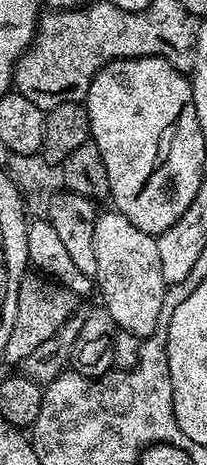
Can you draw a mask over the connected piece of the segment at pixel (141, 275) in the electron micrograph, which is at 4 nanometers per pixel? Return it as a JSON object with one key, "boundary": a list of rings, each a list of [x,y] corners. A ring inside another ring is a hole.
{"boundary":[[[116,212],[98,213],[95,224],[96,285],[105,297],[104,309],[113,317],[114,327],[126,330],[142,340],[153,335],[159,324],[159,312],[167,300],[163,268],[159,268],[159,248],[154,235],[143,232]]]}

